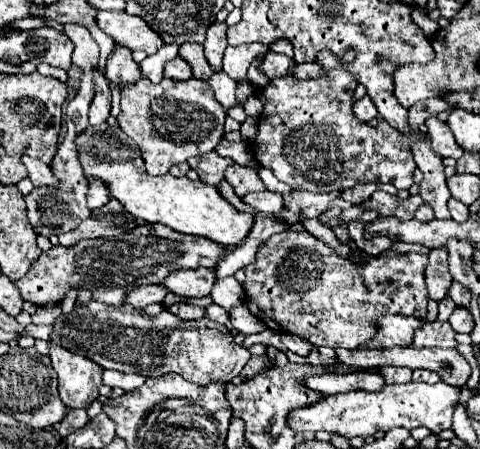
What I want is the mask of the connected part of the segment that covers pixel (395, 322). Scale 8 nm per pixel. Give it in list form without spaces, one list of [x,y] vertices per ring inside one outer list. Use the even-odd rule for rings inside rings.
[[[402,314],[384,316],[378,320],[376,334],[370,342],[362,344],[366,348],[392,348],[392,346],[410,346],[414,338],[414,330],[422,326],[418,318],[406,318]]]

